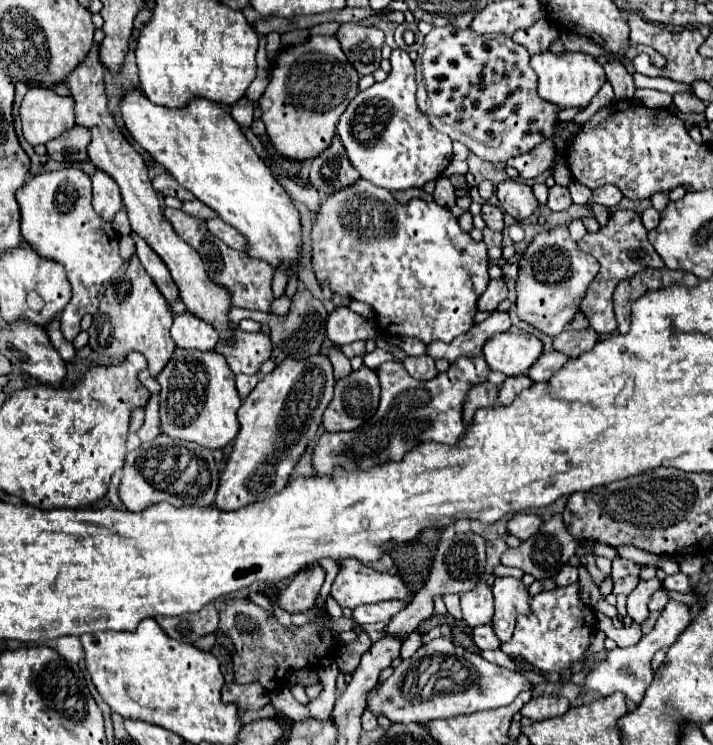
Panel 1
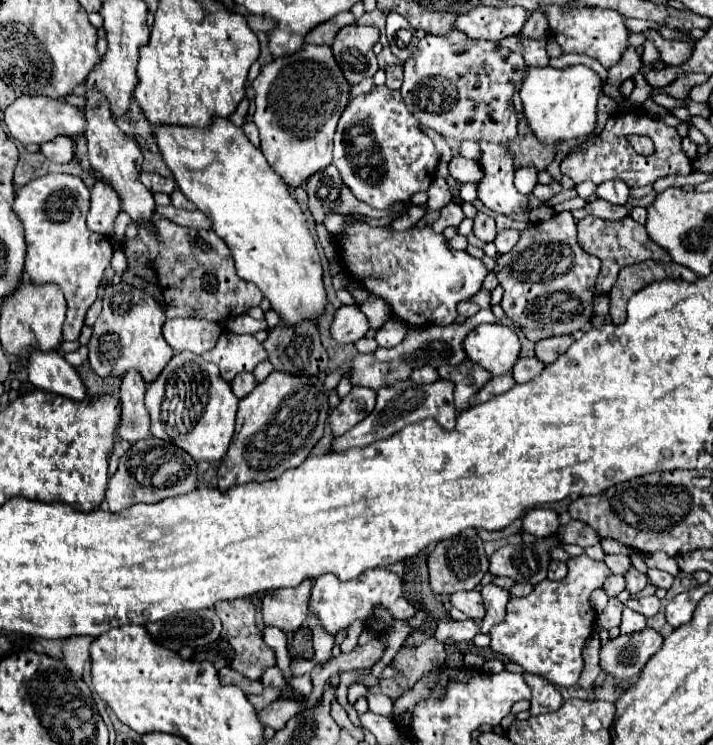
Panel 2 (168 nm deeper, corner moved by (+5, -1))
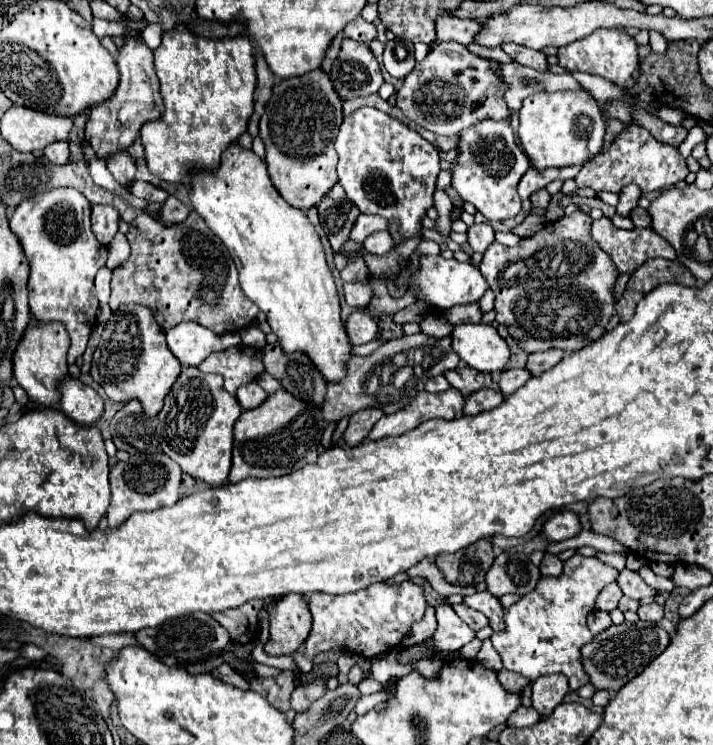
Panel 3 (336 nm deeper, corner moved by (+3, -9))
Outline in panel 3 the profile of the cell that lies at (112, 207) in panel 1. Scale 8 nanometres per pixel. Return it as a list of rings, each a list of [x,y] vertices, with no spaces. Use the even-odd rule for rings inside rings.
[[[110,205],[92,207],[92,231],[102,245],[108,245],[118,233],[118,211]]]

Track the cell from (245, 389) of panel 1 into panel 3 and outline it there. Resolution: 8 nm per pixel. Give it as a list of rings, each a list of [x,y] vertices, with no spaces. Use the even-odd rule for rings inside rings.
[[[256,381],[238,387],[238,393],[236,393],[236,399],[244,409],[258,407],[262,401],[266,401],[266,397],[268,397],[268,393]]]

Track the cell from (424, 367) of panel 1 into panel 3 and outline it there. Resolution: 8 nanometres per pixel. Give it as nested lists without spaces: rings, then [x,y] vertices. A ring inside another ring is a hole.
[[[438,375],[438,377],[434,377],[434,379],[430,379],[426,383],[426,391],[430,391],[430,393],[442,393],[448,387],[450,387],[450,383],[446,383],[446,377],[444,375]]]

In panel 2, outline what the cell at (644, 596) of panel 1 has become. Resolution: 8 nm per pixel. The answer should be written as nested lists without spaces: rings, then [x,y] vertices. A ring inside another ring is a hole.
[[[634,567],[624,575],[626,577],[626,589],[632,593],[632,595],[636,595],[636,593],[640,593],[644,587],[646,587],[646,583],[648,583],[648,579],[646,579],[646,575],[642,575],[642,573],[638,573]]]

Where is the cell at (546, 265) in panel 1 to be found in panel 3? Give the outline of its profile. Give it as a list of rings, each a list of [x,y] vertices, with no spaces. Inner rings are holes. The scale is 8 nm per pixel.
[[[574,211],[572,215],[564,215],[554,223],[546,223],[538,233],[520,239],[520,243],[514,247],[506,247],[494,241],[484,251],[478,269],[496,295],[494,297],[496,323],[506,325],[510,337],[526,353],[548,349],[562,349],[566,353],[574,353],[604,335],[606,325],[614,315],[616,299],[612,291],[620,273],[610,255],[592,239],[590,227],[592,217],[588,213]]]

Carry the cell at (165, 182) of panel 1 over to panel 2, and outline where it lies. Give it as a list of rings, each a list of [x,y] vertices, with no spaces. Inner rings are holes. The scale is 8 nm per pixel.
[[[142,173],[140,181],[152,191],[152,193],[172,193],[176,189],[176,183],[172,177],[162,177],[158,173]]]

